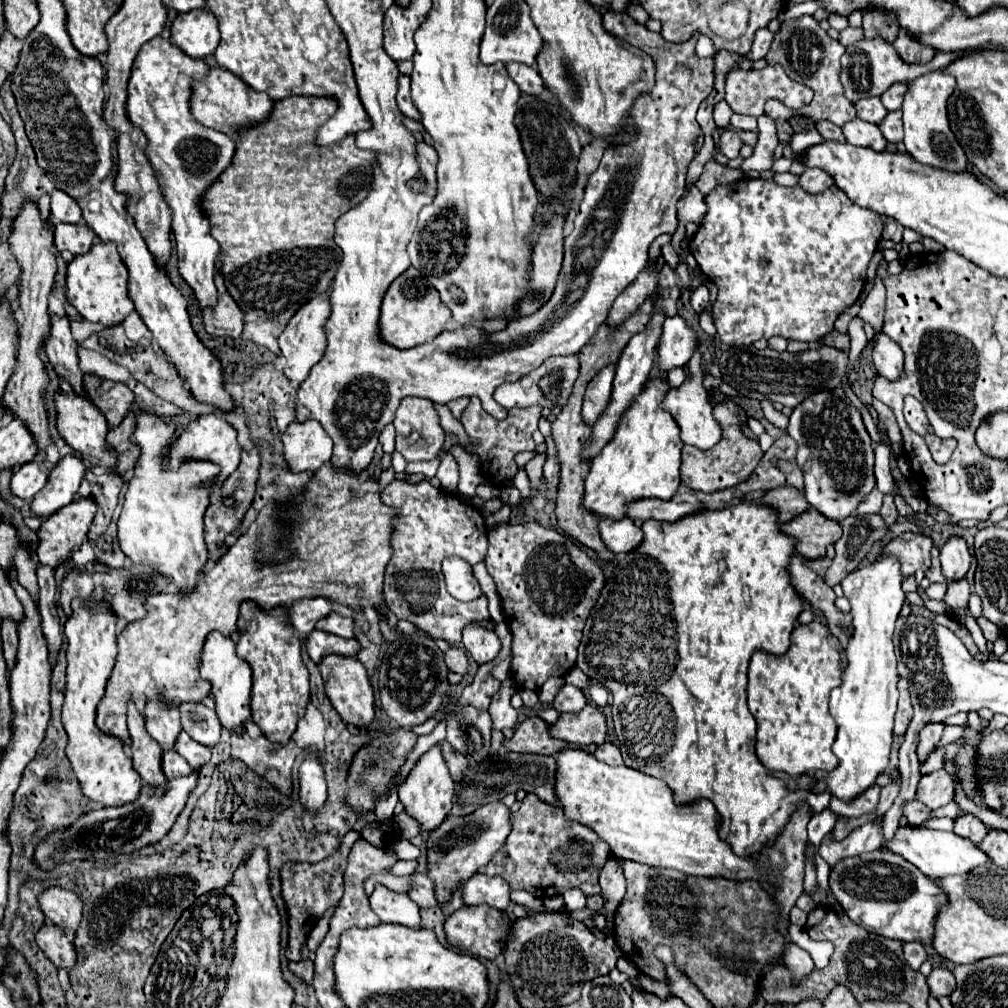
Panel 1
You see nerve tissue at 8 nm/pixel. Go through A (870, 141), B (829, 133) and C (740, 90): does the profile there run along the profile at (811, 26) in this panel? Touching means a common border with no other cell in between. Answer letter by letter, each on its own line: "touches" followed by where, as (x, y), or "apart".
A: touches (848, 120)
B: touches (829, 121)
C: touches (796, 81)

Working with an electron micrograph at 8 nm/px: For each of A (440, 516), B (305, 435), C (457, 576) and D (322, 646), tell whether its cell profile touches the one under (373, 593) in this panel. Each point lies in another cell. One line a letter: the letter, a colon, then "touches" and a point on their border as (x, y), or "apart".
A: touches (391, 544)
B: touches (320, 466)
C: apart
D: apart

